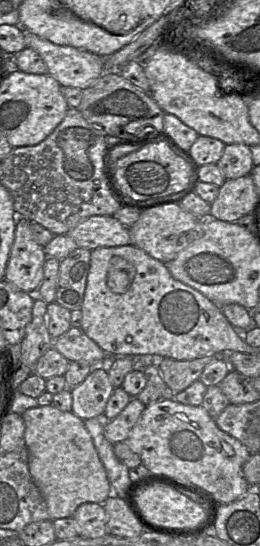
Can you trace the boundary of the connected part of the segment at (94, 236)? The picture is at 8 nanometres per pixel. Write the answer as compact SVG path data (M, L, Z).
M91 216L68 233L79 248L90 251L98 247L118 247L131 244L129 228L114 216Z

